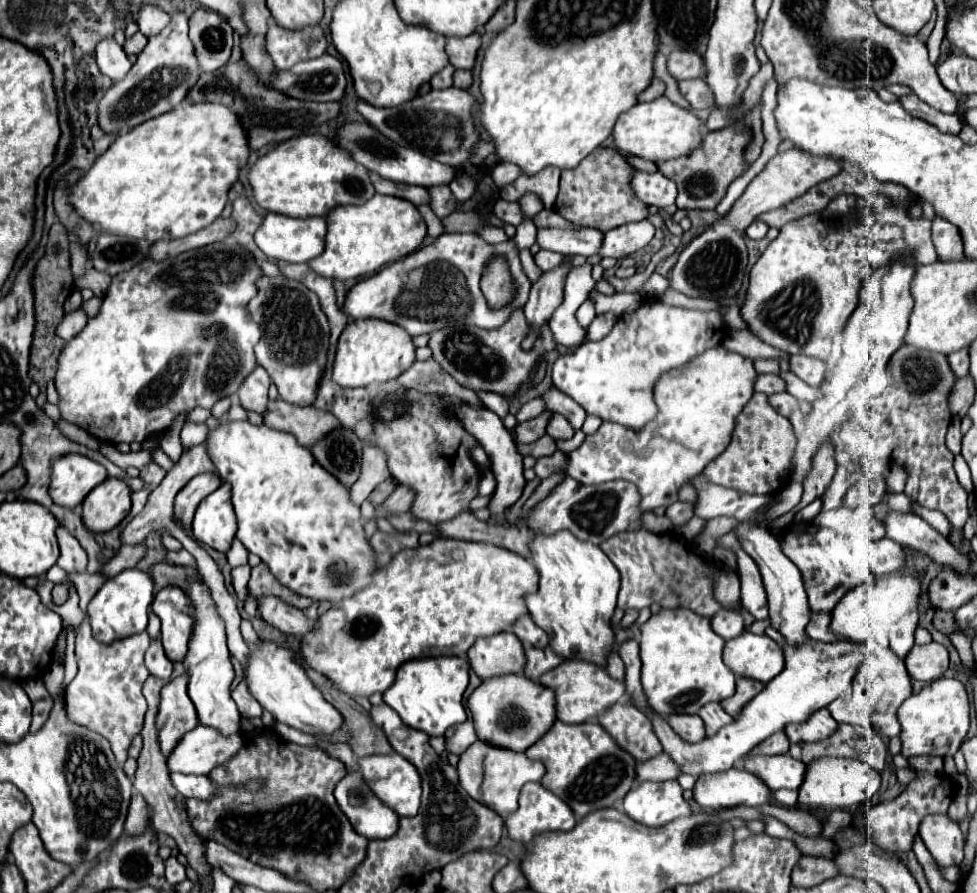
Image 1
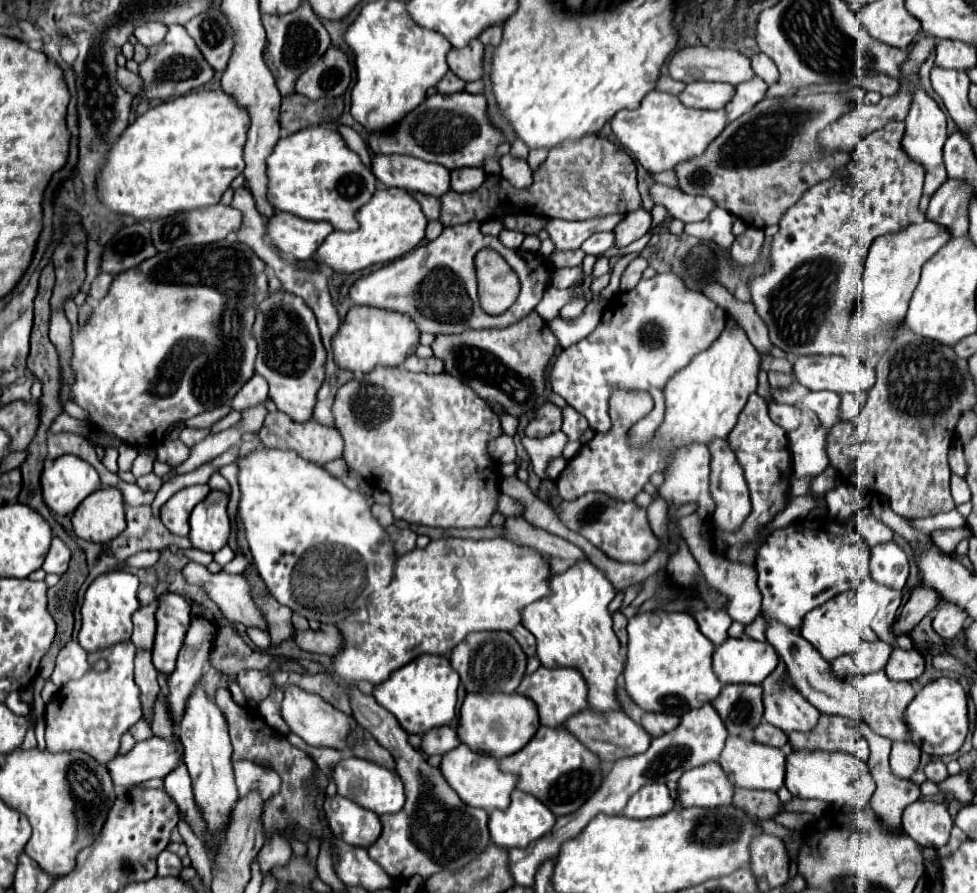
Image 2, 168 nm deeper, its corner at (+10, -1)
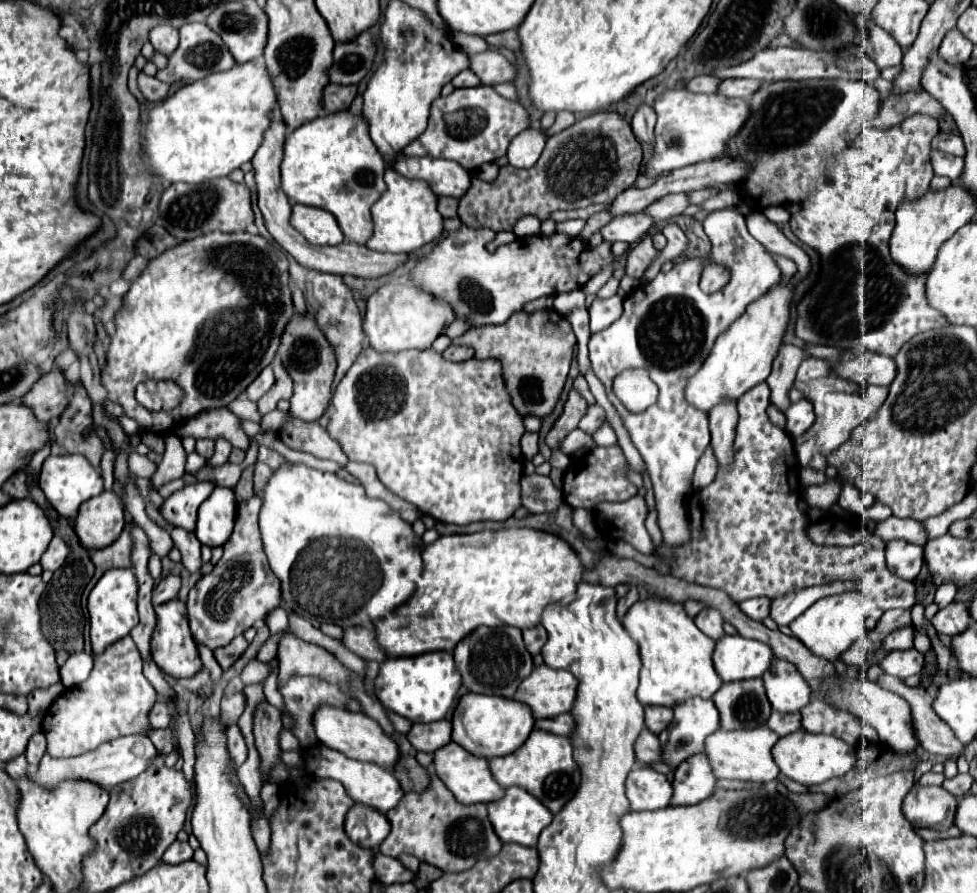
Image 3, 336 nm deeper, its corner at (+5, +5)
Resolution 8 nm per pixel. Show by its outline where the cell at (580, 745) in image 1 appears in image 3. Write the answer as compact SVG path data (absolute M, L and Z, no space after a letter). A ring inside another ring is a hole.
M533 729L527 741L511 755L489 759L489 767L499 785L523 787L533 797L537 797L553 815L559 813L563 805L575 795L581 781L581 773L577 769L577 763L573 761L571 739L541 731L541 729Z

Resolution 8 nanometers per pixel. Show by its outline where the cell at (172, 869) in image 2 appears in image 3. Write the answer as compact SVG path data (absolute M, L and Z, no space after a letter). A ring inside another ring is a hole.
M175 841L163 855L163 861L165 863L183 863L183 861L189 861L193 859L193 849L189 843L181 843L181 841Z

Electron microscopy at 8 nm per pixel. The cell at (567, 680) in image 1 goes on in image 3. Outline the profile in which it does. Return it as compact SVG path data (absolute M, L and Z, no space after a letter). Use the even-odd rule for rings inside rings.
M539 665L519 685L515 701L525 703L535 719L569 713L577 695L577 681L569 671L555 671Z

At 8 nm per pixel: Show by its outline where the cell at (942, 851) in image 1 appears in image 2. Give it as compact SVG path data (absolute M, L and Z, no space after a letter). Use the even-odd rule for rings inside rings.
M914 801L902 813L902 827L922 847L940 849L950 839L952 817L944 803Z

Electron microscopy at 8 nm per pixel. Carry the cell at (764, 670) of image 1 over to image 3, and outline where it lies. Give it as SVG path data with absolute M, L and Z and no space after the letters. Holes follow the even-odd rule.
M723 635L713 651L713 665L723 683L761 677L769 669L771 659L773 651L765 643L741 635Z

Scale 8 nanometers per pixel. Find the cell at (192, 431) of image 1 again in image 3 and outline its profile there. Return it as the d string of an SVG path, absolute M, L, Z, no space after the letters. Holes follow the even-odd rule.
M191 453L191 455L187 455L187 465L185 465L185 469L187 469L187 473L197 475L197 473L203 469L205 463L207 463L207 459L203 459L199 453Z

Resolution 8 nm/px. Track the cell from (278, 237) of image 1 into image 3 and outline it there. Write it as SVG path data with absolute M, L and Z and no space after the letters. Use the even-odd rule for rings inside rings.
M295 205L291 225L315 245L339 245L345 241L343 231L337 225L337 219L319 207Z

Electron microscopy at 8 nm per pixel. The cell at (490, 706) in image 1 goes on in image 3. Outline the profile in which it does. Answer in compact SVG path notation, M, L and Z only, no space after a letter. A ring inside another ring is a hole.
M467 693L459 699L455 711L453 711L453 741L459 743L463 749L477 757L505 757L519 749L529 733L533 731L533 715L529 713L527 705L521 705L513 699L503 699L495 695L477 695Z

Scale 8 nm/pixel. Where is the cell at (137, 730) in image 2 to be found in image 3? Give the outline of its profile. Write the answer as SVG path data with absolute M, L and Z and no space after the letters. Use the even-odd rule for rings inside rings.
M157 701L155 707L151 709L151 725L155 729L163 729L163 727L169 727L169 723L171 723L171 715L169 715L167 703Z

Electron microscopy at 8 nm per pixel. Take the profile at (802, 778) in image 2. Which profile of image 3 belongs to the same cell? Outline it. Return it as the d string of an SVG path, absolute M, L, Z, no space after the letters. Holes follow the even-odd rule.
M799 729L777 741L777 745L773 747L773 759L785 777L809 787L809 785L819 785L831 777L843 777L847 771L853 769L857 761L857 751L855 747L837 737L813 735L807 733L805 729Z

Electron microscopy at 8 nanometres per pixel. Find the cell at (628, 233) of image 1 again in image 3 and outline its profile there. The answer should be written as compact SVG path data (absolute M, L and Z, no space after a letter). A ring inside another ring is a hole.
M675 193L675 195L665 195L659 201L655 201L653 205L649 205L649 209L645 209L655 221L669 221L671 217L683 213L689 207L689 197L687 193Z

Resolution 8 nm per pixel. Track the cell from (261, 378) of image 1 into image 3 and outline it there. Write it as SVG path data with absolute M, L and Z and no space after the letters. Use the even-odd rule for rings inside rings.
M269 367L269 369L263 369L261 371L261 377L257 377L257 381L253 381L253 385L249 385L249 389L245 391L247 393L247 397L251 399L251 401L257 401L257 399L261 399L269 389L271 389L271 385L275 383L275 379L273 379L273 369Z

